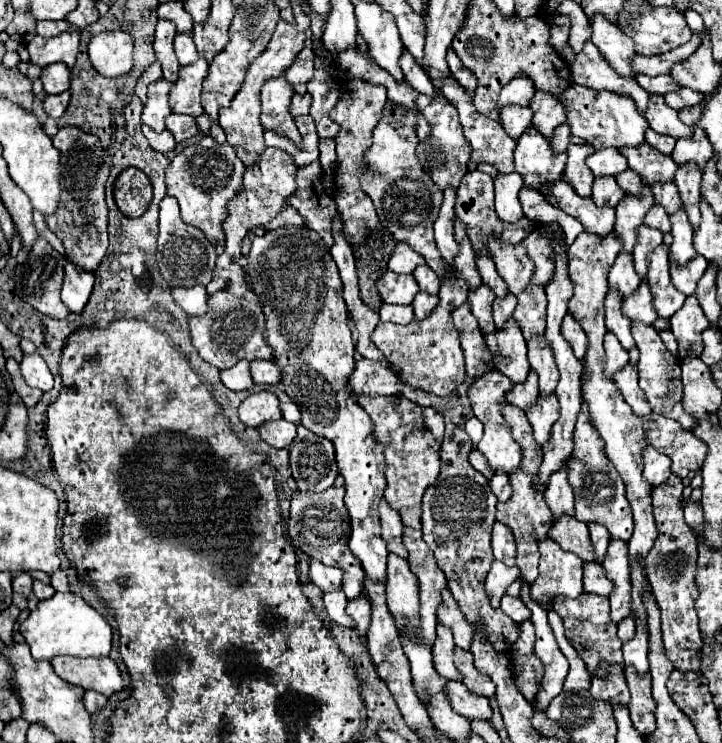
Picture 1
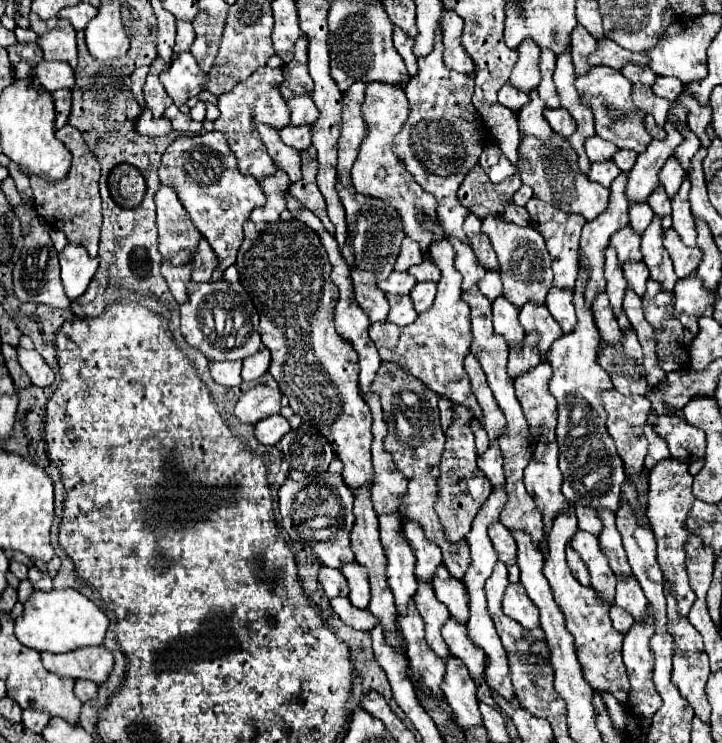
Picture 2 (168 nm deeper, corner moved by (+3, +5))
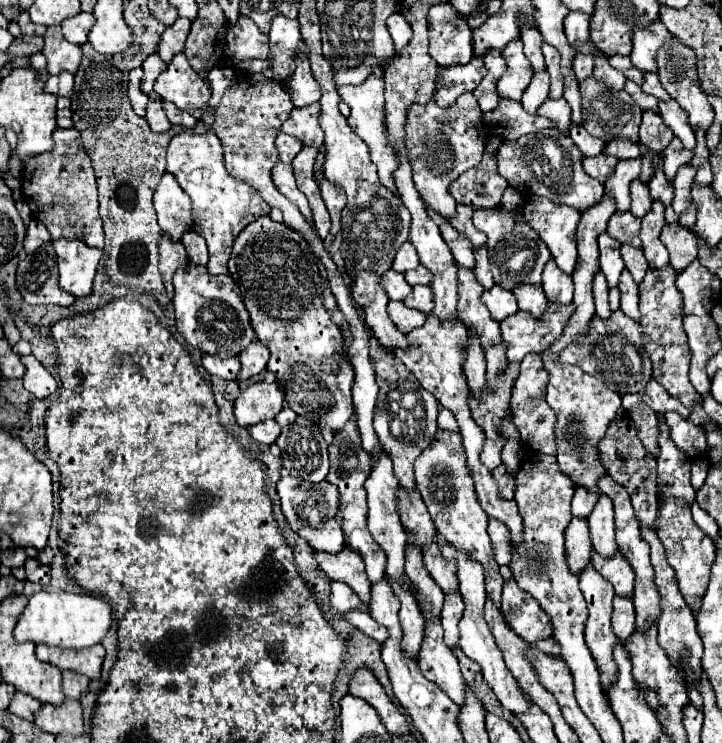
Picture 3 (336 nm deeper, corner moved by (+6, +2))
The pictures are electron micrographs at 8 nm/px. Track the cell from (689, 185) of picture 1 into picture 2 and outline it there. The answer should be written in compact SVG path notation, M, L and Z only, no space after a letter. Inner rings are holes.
M680 126L680 134L684 136L684 142L676 148L674 156L680 160L680 164L684 166L684 170L688 170L688 164L690 164L692 156L694 156L694 154L698 152L698 148L700 148L700 140L696 138L696 134L692 134L688 128L682 128L682 126Z

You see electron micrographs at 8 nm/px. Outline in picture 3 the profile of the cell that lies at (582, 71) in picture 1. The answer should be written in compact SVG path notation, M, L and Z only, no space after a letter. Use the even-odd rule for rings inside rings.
M571 11L565 17L565 35L569 39L569 45L573 47L575 43L587 43L589 41L589 15Z

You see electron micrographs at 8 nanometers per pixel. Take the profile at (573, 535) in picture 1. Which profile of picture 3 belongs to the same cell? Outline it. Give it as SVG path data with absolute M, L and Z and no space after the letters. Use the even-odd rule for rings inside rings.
M587 565L581 571L579 587L581 587L581 591L585 595L585 601L587 601L587 607L589 607L589 617L587 617L587 623L585 623L585 641L587 641L591 653L597 661L597 667L599 667L599 673L601 673L601 685L603 685L603 691L605 691L617 675L617 667L613 665L613 645L617 643L617 637L611 631L611 613L613 613L615 593L613 593L613 585L605 577L601 577L593 565Z

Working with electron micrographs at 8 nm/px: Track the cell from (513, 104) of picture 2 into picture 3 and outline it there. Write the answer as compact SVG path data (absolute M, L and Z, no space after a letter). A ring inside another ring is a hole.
M511 41L501 53L507 61L507 71L497 81L497 93L503 99L521 101L521 95L523 95L525 87L529 85L531 77L533 77L529 61L523 55L523 43L521 41Z

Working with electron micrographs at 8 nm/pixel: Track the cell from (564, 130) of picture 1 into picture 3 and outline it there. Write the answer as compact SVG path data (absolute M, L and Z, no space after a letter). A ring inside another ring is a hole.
M547 99L539 109L537 109L537 115L549 119L555 123L555 127L563 133L563 135L569 135L569 125L571 125L571 111L569 111L569 105L565 103L565 99Z

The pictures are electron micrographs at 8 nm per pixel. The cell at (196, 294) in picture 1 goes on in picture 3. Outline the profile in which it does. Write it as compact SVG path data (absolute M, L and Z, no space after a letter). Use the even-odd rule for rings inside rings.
M163 235L159 243L159 271L163 275L169 297L173 297L173 273L185 265L189 265L189 259L183 243L173 243L169 237Z

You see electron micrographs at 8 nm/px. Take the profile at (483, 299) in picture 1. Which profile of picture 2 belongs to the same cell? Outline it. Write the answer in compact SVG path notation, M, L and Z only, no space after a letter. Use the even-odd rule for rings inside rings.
M446 236L446 238L452 244L452 248L456 250L454 264L456 264L456 270L464 276L462 290L468 290L472 284L478 284L480 282L480 278L486 274L486 268L480 266L480 262L476 260L476 254L472 252L472 248L468 244L456 240L454 236Z

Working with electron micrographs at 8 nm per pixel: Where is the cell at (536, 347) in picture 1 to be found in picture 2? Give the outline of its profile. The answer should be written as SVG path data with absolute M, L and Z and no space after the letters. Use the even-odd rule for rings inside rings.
M528 302L522 306L520 310L520 324L522 328L528 332L538 332L540 334L540 354L542 354L542 360L548 360L546 354L548 354L548 348L552 346L552 342L556 338L560 338L564 332L560 328L560 324L556 324L556 320L552 318L552 314L548 312L546 304L534 304L534 302Z

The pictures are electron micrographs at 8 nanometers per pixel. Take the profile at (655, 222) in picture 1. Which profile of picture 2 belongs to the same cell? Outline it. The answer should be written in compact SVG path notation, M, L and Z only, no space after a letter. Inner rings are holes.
M664 186L660 188L656 188L652 194L650 194L650 198L646 200L648 204L650 204L650 208L654 210L654 214L658 214L658 216L670 216L670 198L668 198L668 194L666 194L666 190L664 190Z

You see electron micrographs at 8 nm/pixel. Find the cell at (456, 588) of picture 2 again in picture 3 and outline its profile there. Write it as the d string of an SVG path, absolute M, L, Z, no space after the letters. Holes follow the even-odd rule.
M433 541L429 549L423 551L423 563L425 569L429 571L431 579L441 587L445 595L455 595L457 593L457 577L455 577L455 567L445 563L439 551L439 545Z

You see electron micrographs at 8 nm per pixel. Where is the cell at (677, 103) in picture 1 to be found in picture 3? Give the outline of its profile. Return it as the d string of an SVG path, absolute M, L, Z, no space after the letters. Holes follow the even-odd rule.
M645 73L645 81L643 81L641 89L643 89L647 95L655 95L655 97L661 99L661 101L669 101L669 99L671 99L669 93L661 87L661 81L659 81L659 77L657 77L655 73Z

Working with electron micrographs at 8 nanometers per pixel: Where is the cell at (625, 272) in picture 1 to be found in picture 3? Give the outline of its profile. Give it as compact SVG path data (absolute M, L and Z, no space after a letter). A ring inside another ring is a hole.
M615 213L609 219L607 235L621 241L621 243L629 243L629 245L641 249L639 227L641 227L641 221L637 217L633 217L631 213Z

